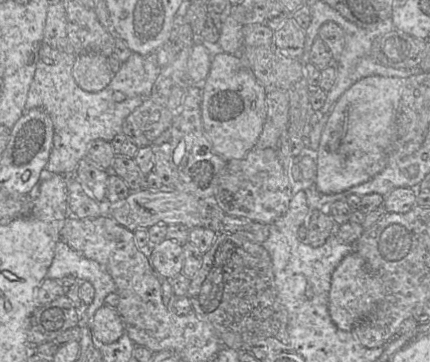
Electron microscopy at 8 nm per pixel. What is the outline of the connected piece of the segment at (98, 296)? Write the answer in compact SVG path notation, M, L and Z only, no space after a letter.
M59 240L47 278L61 282L67 277L74 277L79 282L88 281L94 286L93 302L88 306L83 304L82 310L80 310L81 323L90 326L95 312L104 305L105 298L110 293L116 292L116 284L99 263L84 257L70 248L64 241Z

